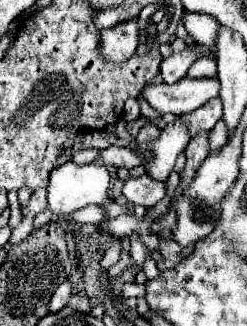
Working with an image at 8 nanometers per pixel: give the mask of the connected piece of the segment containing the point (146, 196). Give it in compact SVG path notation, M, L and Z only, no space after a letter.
M142 175L136 179L128 179L124 183L122 193L130 203L144 205L146 209L150 209L166 195L166 187L164 187L164 183L152 179L150 175Z

